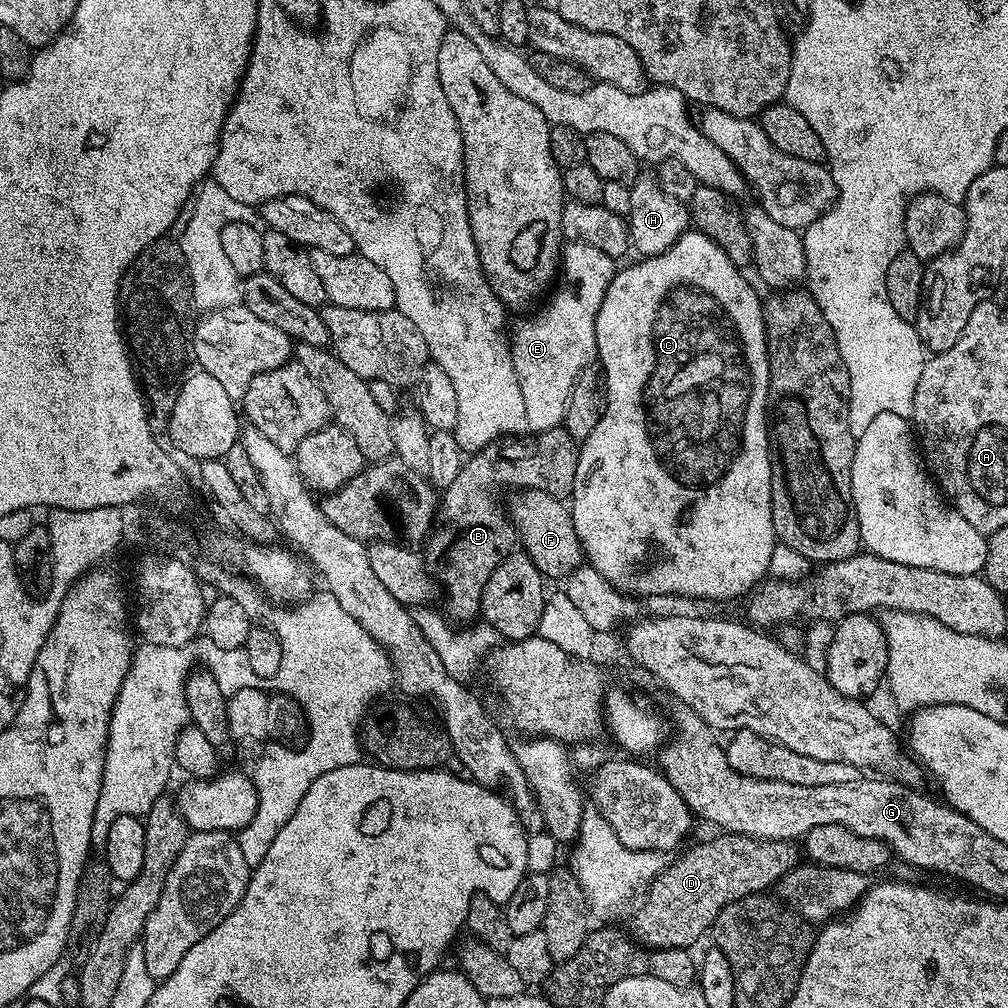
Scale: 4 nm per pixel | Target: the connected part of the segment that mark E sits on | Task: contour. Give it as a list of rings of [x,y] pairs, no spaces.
[[[565,243],[552,301],[545,306],[541,316],[528,316],[517,322],[516,329],[511,329],[514,374],[518,374],[518,387],[522,389],[529,433],[545,432],[563,425],[578,374],[582,374],[584,368],[593,367],[597,359],[598,310],[602,310],[602,298],[606,298],[606,290],[617,271],[617,261],[595,246]]]

